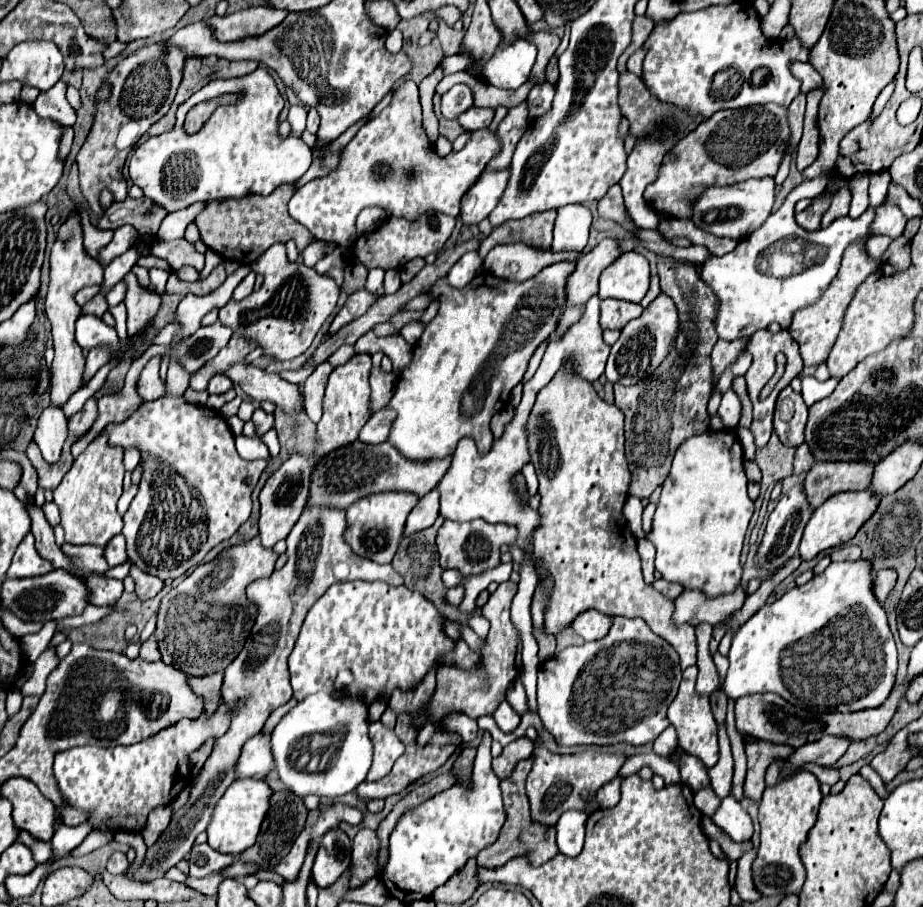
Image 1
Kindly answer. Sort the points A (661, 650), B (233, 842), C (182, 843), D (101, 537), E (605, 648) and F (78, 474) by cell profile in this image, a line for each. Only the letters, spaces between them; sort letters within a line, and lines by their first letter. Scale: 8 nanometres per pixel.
A E
B
C
D F

